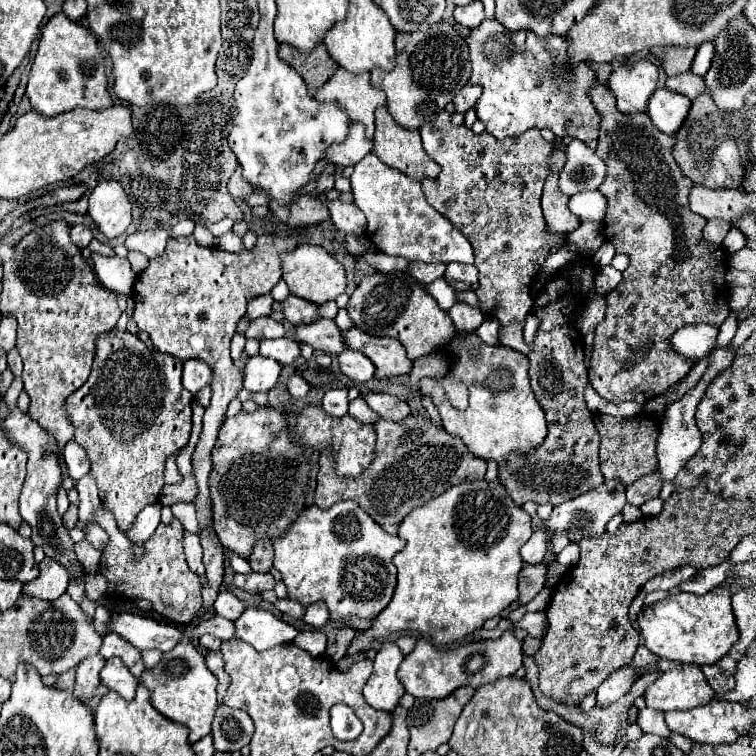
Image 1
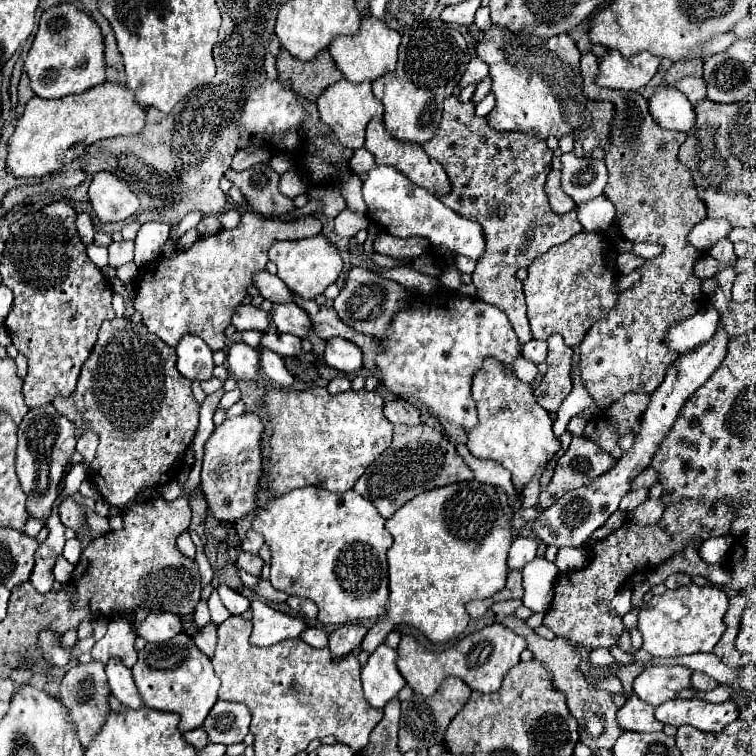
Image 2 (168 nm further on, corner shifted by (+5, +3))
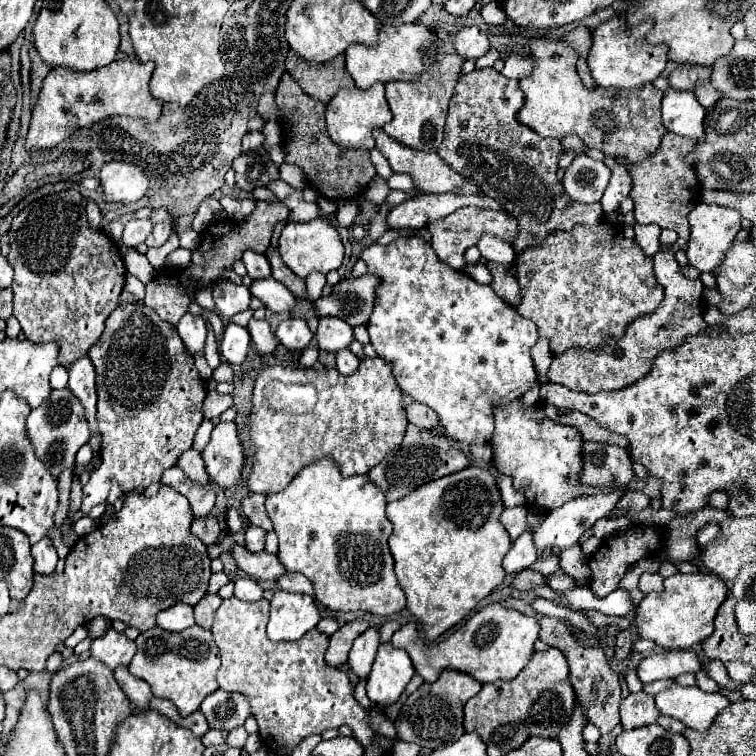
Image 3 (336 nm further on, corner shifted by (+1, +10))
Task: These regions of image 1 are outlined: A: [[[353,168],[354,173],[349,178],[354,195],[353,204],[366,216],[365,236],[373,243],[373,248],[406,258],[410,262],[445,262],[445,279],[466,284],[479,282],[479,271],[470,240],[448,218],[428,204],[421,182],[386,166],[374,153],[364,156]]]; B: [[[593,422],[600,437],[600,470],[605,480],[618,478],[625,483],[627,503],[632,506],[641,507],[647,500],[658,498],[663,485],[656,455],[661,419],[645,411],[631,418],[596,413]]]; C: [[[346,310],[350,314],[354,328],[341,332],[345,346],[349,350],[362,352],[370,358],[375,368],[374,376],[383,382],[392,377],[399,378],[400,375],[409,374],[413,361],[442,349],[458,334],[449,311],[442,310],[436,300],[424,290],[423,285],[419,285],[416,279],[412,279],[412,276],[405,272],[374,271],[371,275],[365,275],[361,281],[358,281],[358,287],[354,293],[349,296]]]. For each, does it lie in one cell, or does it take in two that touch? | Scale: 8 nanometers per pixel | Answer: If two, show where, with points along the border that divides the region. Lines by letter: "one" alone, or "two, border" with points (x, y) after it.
A: two, border (447, 264), (450, 261), (474, 264)
B: two, border (657, 471), (645, 473), (626, 486)
C: two, border (354, 327), (371, 335), (395, 337), (405, 354), (412, 361)

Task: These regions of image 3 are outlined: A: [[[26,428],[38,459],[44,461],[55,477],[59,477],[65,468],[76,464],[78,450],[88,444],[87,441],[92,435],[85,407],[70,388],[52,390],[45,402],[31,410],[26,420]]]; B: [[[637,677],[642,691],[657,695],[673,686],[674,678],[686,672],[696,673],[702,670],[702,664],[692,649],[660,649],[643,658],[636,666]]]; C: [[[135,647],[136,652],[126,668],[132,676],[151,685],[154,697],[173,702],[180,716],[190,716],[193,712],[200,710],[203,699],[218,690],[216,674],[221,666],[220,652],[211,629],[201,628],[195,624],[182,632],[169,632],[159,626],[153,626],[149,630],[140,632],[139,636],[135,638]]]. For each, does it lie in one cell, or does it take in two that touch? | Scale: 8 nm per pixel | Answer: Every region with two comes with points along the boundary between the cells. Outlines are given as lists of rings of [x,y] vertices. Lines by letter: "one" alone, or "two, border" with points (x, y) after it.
A: one
B: two, border (672, 679), (655, 679), (642, 685)
C: one

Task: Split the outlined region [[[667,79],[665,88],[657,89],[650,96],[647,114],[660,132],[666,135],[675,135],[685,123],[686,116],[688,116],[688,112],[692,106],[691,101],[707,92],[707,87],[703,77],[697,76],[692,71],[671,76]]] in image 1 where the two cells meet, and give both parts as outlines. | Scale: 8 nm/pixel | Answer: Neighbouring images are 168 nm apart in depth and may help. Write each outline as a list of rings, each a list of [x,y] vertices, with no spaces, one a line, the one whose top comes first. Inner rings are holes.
[[[686,72],[684,74],[678,74],[667,78],[665,88],[672,90],[673,92],[679,92],[694,100],[697,96],[707,92],[706,83],[703,77],[697,76],[697,74]]]
[[[659,88],[649,98],[647,114],[660,132],[675,135],[685,123],[691,106],[690,98],[684,94]]]

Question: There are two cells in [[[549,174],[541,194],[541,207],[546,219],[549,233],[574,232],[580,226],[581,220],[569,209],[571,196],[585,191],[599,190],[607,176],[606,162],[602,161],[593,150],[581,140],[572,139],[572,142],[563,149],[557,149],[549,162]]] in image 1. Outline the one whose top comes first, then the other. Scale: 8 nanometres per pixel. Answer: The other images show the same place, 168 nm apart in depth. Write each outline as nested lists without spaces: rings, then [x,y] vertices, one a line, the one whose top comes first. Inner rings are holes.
[[[572,139],[564,151],[565,164],[558,177],[560,191],[575,196],[585,191],[599,190],[607,176],[606,162],[581,140]]]
[[[557,149],[549,162],[549,174],[541,194],[541,207],[549,233],[574,232],[581,220],[569,209],[571,196],[563,194],[558,186],[558,177],[565,164],[566,153]]]

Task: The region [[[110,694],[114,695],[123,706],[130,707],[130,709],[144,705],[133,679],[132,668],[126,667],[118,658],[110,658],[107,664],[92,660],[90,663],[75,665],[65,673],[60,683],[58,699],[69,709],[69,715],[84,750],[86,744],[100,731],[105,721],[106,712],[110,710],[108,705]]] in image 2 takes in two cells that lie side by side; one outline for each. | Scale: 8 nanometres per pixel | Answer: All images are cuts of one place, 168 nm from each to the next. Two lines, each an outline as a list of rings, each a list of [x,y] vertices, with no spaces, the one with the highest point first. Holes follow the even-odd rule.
[[[110,658],[104,666],[110,694],[130,709],[144,705],[133,679],[132,668],[126,667],[118,658]]]
[[[95,660],[86,664],[78,664],[65,673],[60,683],[58,699],[69,709],[69,715],[79,734],[79,740],[84,750],[90,739],[100,731],[105,721],[106,712],[110,710],[108,705],[110,687],[104,669],[104,664]]]

